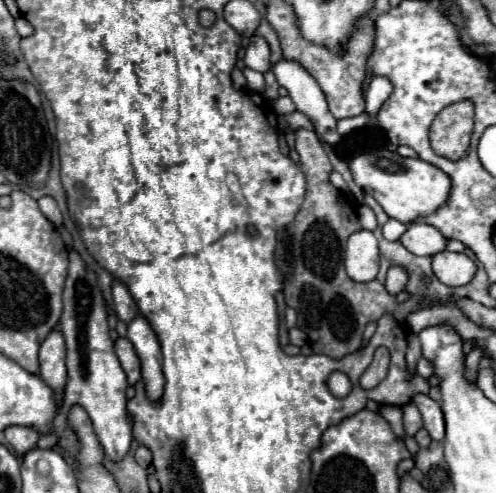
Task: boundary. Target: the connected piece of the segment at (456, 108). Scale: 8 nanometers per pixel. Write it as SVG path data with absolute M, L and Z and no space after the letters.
M461 100L437 114L437 118L431 124L429 140L439 156L459 160L469 150L471 130L473 130L473 104L469 100Z

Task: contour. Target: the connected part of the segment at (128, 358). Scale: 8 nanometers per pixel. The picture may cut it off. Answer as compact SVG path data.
M117 338L115 340L115 354L121 362L121 368L127 374L127 382L129 386L135 386L141 378L141 368L139 368L139 358L133 350L133 344L127 338Z

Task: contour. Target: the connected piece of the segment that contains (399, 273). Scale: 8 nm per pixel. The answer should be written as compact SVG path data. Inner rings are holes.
M391 266L387 272L387 282L385 282L385 290L389 294L399 294L407 284L407 272L401 266Z

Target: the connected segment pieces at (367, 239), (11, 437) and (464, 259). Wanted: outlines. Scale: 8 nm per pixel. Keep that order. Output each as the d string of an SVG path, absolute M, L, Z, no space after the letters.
M369 230L353 232L347 240L345 270L355 282L371 282L379 270L377 238Z
M9 426L5 428L5 438L9 446L13 446L21 456L35 448L39 440L39 430L37 428L27 428L27 426Z
M443 250L433 256L433 274L447 286L465 286L477 272L475 262L467 254Z

